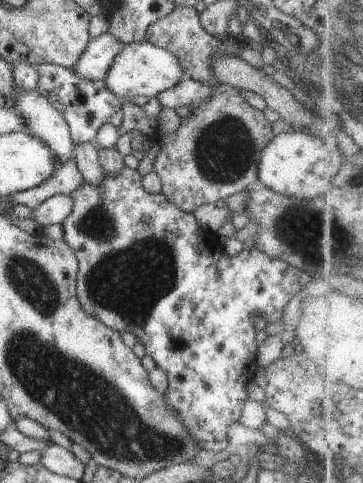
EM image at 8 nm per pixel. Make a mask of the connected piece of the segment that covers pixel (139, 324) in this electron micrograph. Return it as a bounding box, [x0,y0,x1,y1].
[60,166,314,452]

